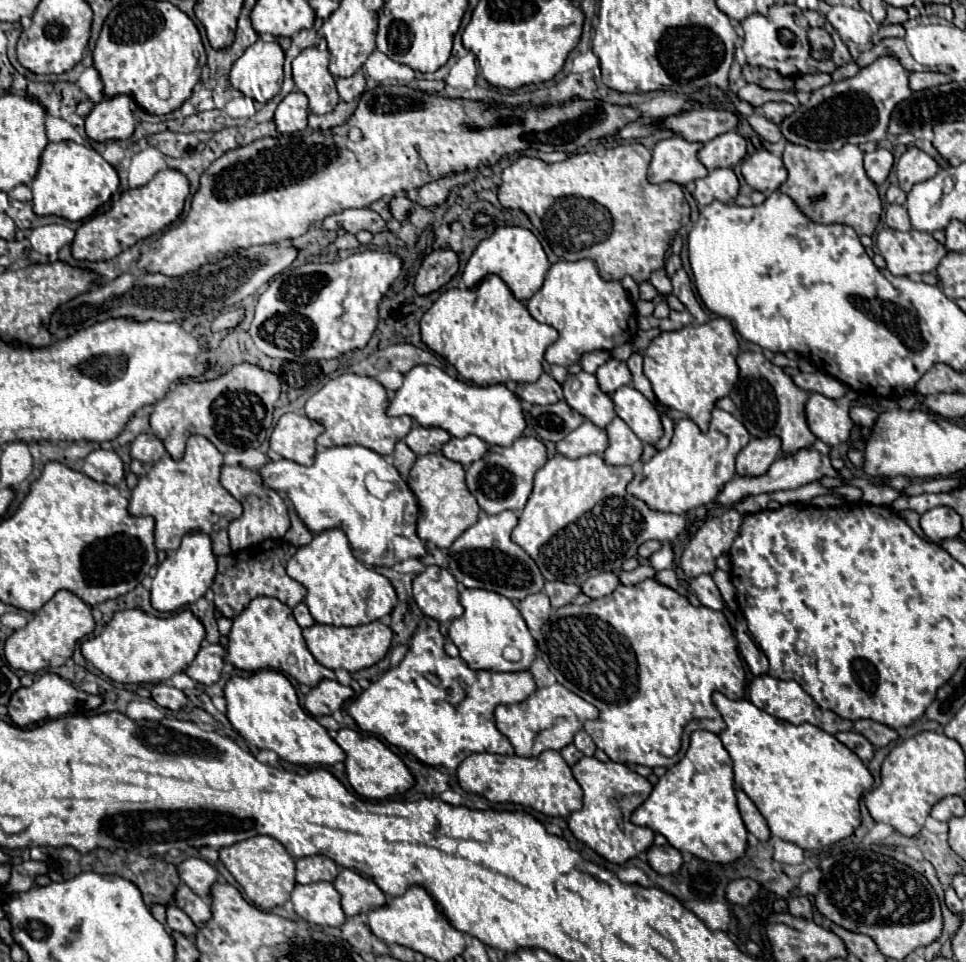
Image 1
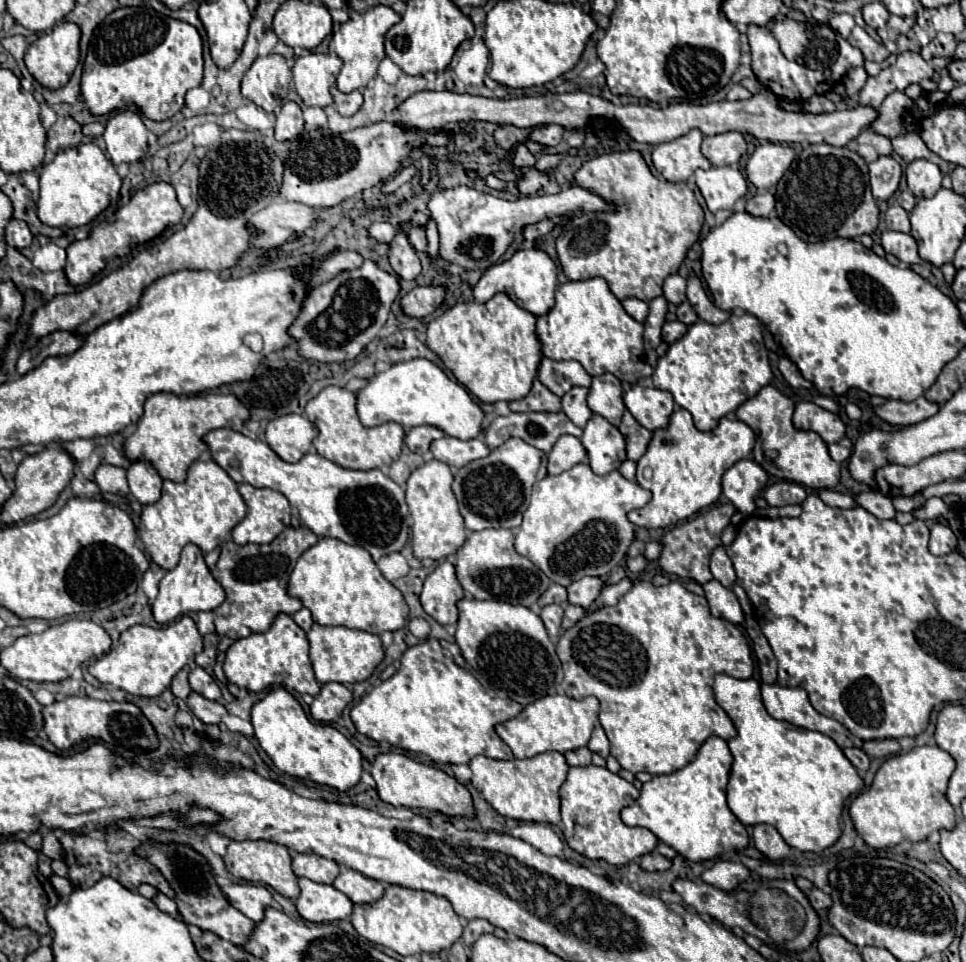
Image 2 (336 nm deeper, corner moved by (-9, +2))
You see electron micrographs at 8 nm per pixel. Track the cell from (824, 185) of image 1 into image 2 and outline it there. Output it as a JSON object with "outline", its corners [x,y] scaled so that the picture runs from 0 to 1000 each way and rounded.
{"outline":[[[839,150],[822,164],[816,179],[805,189],[803,220],[834,252],[859,247],[886,247],[903,243],[911,231],[911,218],[901,200],[899,173],[892,162],[878,154]]]}

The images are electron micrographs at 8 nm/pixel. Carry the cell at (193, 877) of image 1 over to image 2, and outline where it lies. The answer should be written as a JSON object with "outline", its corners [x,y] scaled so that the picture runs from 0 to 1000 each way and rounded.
{"outline":[[[234,919],[228,921],[228,925],[244,946],[248,946],[253,952],[257,952],[263,958],[269,958],[273,952],[273,944],[282,940],[282,931],[273,921]]]}

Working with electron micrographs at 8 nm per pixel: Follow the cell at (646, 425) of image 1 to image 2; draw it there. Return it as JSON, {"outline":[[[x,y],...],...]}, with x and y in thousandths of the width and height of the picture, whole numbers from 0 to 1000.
{"outline":[[[656,399],[646,410],[646,420],[654,432],[673,449],[692,445],[698,428],[698,414],[689,405]]]}

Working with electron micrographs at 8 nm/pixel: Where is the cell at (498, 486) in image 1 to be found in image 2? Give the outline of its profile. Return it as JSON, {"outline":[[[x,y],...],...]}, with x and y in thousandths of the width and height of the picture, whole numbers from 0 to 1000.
{"outline":[[[528,455],[520,464],[507,470],[507,474],[491,478],[470,493],[468,509],[474,518],[476,534],[480,536],[480,547],[484,551],[501,549],[528,549],[534,551],[540,545],[545,526],[549,524],[551,503],[563,497],[567,476],[561,468],[540,459],[538,455]]]}

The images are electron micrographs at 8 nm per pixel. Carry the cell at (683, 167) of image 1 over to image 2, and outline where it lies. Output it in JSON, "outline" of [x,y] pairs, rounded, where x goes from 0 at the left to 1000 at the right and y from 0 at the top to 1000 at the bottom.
{"outline":[[[714,135],[706,143],[681,150],[675,158],[675,168],[692,189],[710,189],[718,177],[735,175],[735,168],[725,158],[725,150],[727,137]]]}

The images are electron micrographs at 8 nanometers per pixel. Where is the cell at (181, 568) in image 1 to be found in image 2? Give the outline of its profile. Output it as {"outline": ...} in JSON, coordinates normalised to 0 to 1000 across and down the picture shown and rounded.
{"outline":[[[193,565],[184,588],[174,593],[170,597],[170,601],[166,603],[166,615],[157,628],[157,638],[164,649],[172,649],[172,647],[182,644],[188,638],[195,638],[195,636],[222,634],[232,626],[232,620],[234,620],[232,611],[224,605],[219,595],[215,593],[209,572],[203,565]]]}

